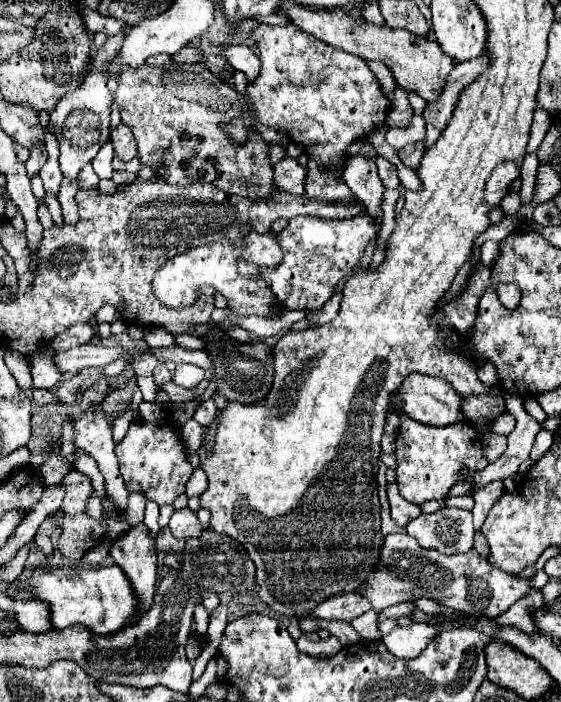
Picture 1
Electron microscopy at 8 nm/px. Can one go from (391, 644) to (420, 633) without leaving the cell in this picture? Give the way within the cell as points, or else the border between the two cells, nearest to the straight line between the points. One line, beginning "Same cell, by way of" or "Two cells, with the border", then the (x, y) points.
Same cell, by way of (405, 644)

